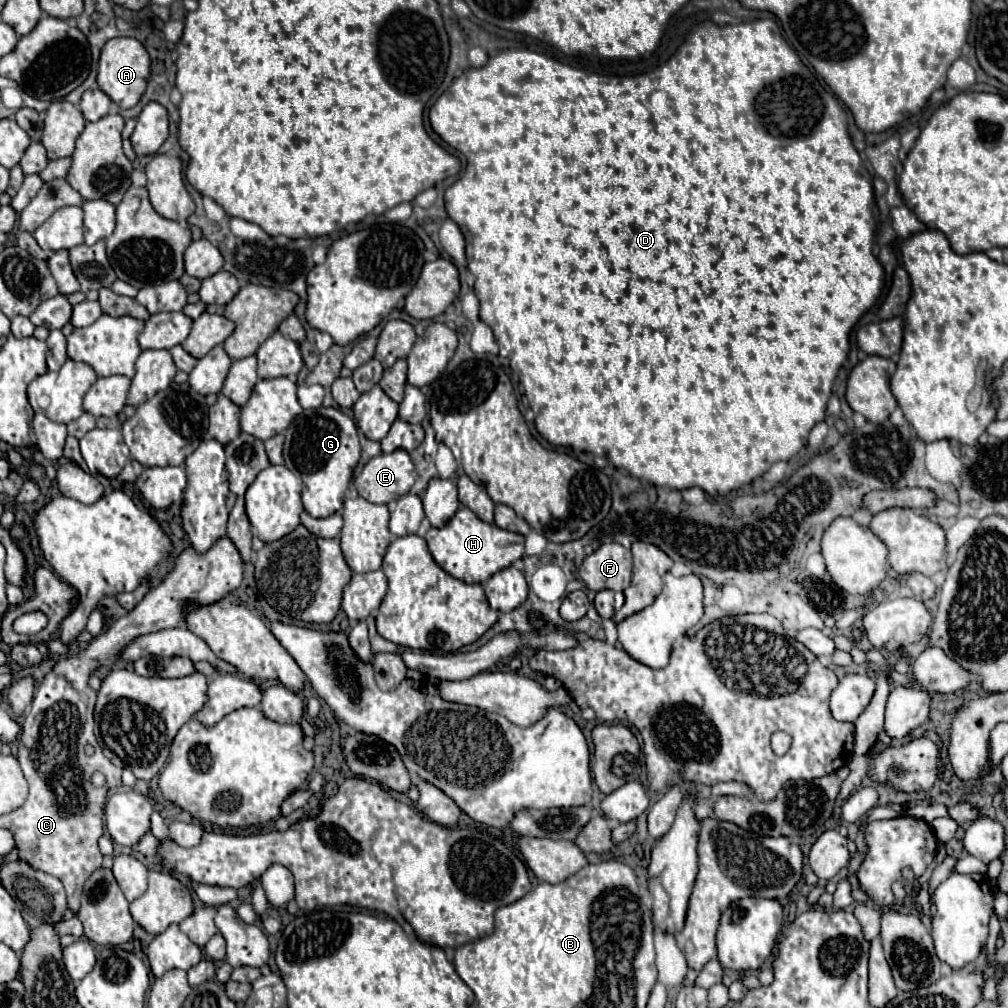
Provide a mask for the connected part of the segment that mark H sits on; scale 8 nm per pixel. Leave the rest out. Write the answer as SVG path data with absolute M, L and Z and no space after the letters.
M461 507L445 527L431 527L425 535L427 547L435 559L435 563L447 571L449 575L465 581L465 583L485 583L493 573L509 567L513 561L523 557L523 535L499 529L497 525L489 525L481 521L473 511Z

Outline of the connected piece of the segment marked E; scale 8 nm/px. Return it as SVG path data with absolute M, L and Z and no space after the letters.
M397 449L369 459L363 471L355 477L355 487L369 503L387 505L401 495L407 495L415 479L417 473L409 453Z

